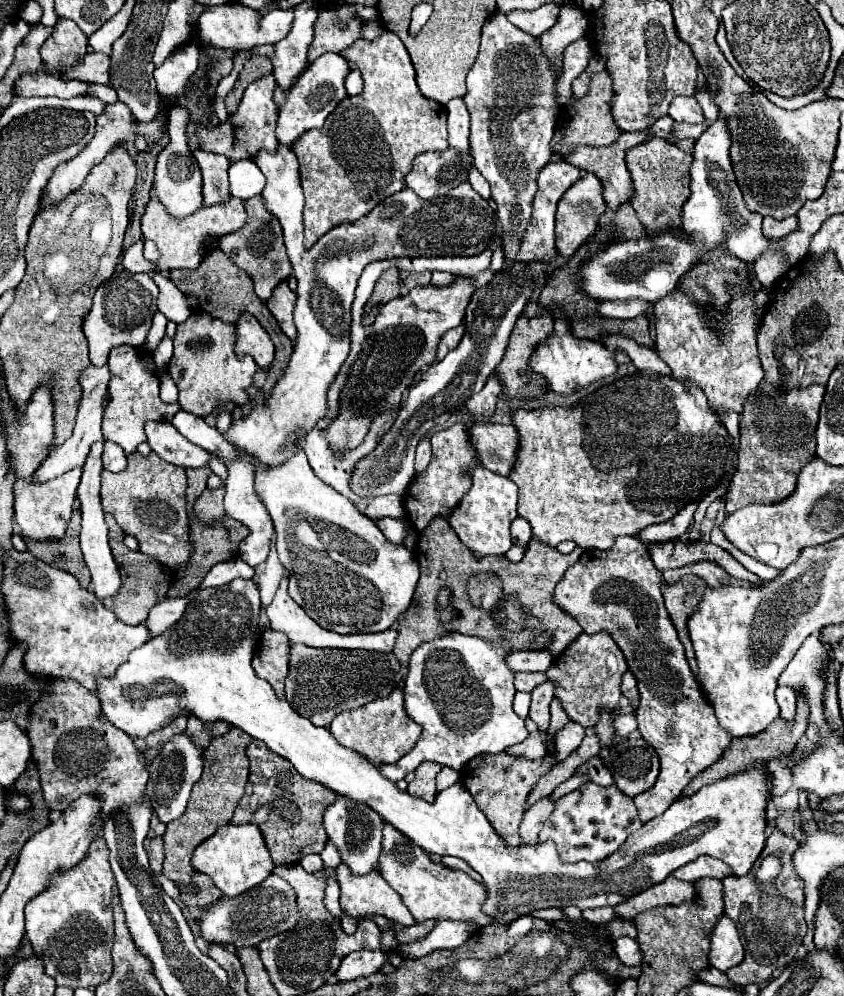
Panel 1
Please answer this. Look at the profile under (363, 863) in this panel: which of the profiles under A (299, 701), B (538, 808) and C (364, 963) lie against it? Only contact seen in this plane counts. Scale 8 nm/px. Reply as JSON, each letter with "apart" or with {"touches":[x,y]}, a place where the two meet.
{"A":"apart","B":"apart","C":"apart"}

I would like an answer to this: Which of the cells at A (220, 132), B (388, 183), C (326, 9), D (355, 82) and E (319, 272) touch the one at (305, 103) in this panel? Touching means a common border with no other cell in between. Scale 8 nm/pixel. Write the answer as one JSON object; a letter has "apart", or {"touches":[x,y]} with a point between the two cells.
{"A":{"touches":[275,128]},"B":{"touches":[323,123]},"C":{"touches":[325,53]},"D":{"touches":[345,79]},"E":{"touches":[286,147]}}

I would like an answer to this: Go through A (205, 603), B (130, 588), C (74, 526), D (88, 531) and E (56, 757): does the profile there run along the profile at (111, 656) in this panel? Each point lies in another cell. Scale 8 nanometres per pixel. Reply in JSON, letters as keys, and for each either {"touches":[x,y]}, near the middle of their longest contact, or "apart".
{"A":{"touches":[120,666]},"B":{"touches":[117,617]},"C":{"touches":[58,569]},"D":{"touches":[95,594]},"E":{"touches":[77,682]}}

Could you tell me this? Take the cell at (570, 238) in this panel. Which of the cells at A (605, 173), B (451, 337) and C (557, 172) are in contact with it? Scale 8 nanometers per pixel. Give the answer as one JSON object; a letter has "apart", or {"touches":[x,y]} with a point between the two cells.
{"A":{"touches":[600,181]},"B":"apart","C":{"touches":[556,210]}}

